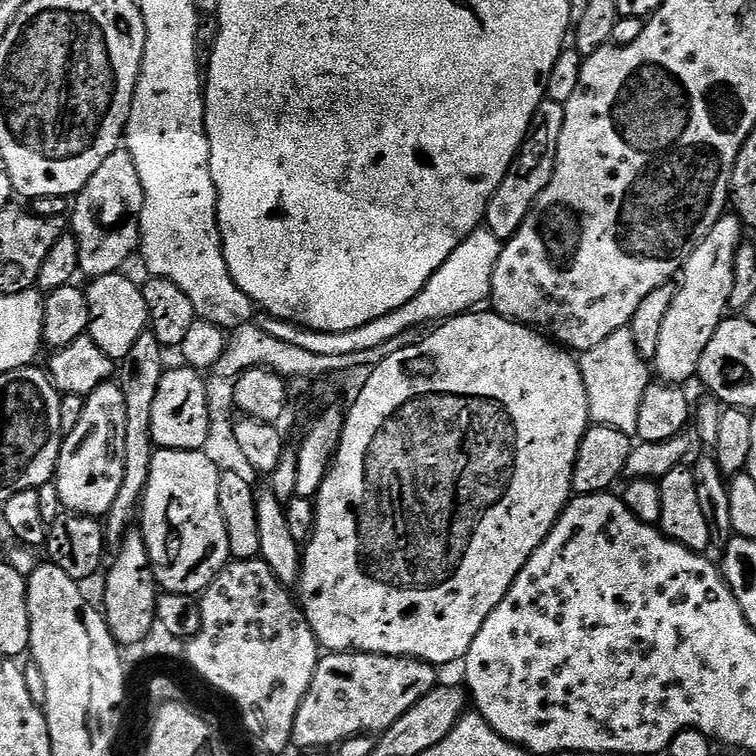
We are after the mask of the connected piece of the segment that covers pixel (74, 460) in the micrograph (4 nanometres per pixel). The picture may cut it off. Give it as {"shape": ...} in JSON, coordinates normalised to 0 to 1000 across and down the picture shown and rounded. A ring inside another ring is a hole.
{"shape":[[[144,505],[115,524],[103,563],[83,578],[71,631],[81,668],[89,676],[106,677],[110,683],[142,683],[161,643],[165,611],[167,526],[161,526],[157,507]]]}

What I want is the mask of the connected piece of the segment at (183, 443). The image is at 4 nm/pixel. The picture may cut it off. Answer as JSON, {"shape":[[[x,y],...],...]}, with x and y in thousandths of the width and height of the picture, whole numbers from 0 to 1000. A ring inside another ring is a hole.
{"shape":[[[224,485],[214,505],[209,505],[209,521],[204,521],[204,542],[198,546],[198,574],[208,594],[263,598],[278,574],[271,499],[254,485],[237,485]]]}

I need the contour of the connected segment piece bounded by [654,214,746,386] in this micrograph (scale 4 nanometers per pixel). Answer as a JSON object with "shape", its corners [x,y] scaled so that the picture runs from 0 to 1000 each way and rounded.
{"shape":[[[959,283],[950,294],[944,294],[939,310],[929,315],[926,324],[913,336],[913,341],[905,345],[897,365],[899,376],[893,377],[892,399],[886,399],[886,410],[881,410],[881,422],[876,426],[876,442],[870,446],[870,468],[865,478],[865,492],[866,496],[868,492],[873,496],[869,499],[877,507],[905,511],[909,509],[910,501],[921,497],[929,463],[934,463],[939,447],[944,447],[944,437],[959,423],[960,414],[964,411],[963,396],[966,384],[971,378],[971,341],[985,316],[984,311],[987,311],[987,303],[980,296],[978,286]]]}

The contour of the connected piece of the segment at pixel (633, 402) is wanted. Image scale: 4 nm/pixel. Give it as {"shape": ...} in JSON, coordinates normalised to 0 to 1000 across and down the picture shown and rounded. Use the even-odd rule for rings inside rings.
{"shape":[[[835,433],[819,434],[807,442],[807,447],[796,447],[791,458],[766,472],[765,480],[770,505],[775,511],[779,557],[784,562],[800,561],[803,566],[823,569],[823,574],[840,578],[844,537],[849,534],[849,521],[860,507],[860,481],[849,474],[849,468],[844,468]]]}

